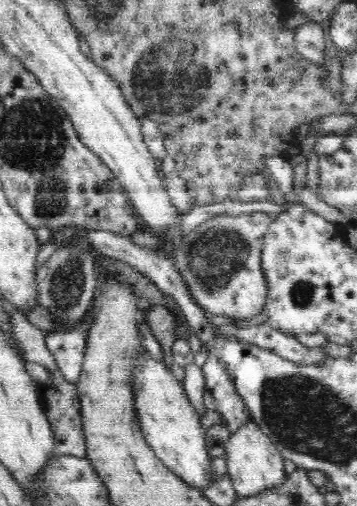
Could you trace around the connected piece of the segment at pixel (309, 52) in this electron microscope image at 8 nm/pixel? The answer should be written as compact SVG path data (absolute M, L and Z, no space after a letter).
M310 22L299 26L295 30L294 41L296 41L296 51L304 59L320 65L326 62L326 52L324 51L324 28L318 22Z

